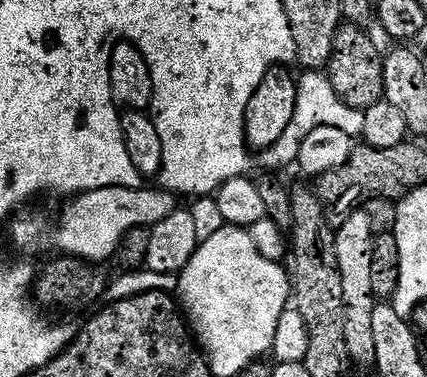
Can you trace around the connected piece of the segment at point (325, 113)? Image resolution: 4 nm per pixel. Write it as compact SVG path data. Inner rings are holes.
M315 69L306 70L303 77L296 82L294 117L285 129L285 133L272 145L262 148L253 158L252 166L265 173L277 171L291 166L298 160L300 141L308 136L313 129L335 128L353 138L362 136L364 131L364 115L355 107L347 106L341 101L339 94L333 89L331 80Z

